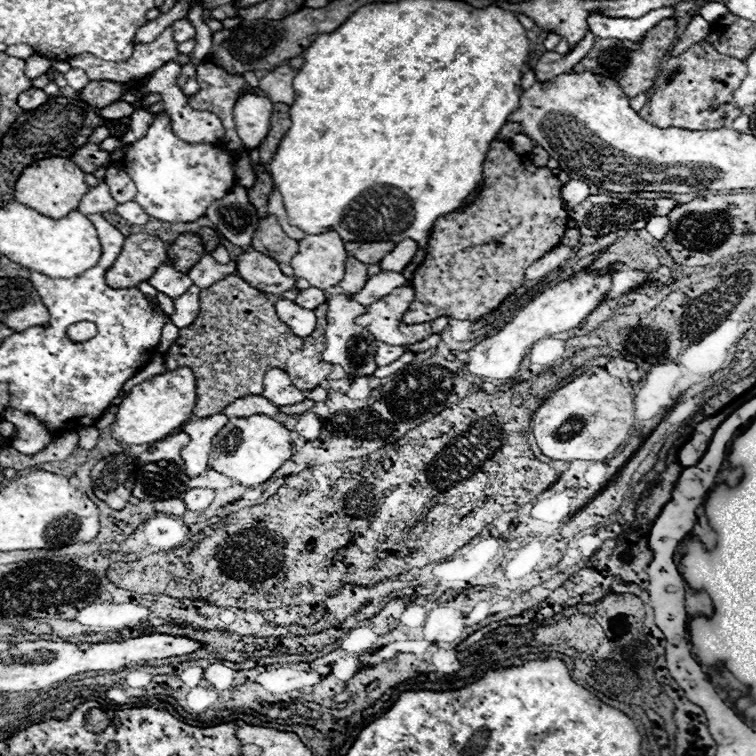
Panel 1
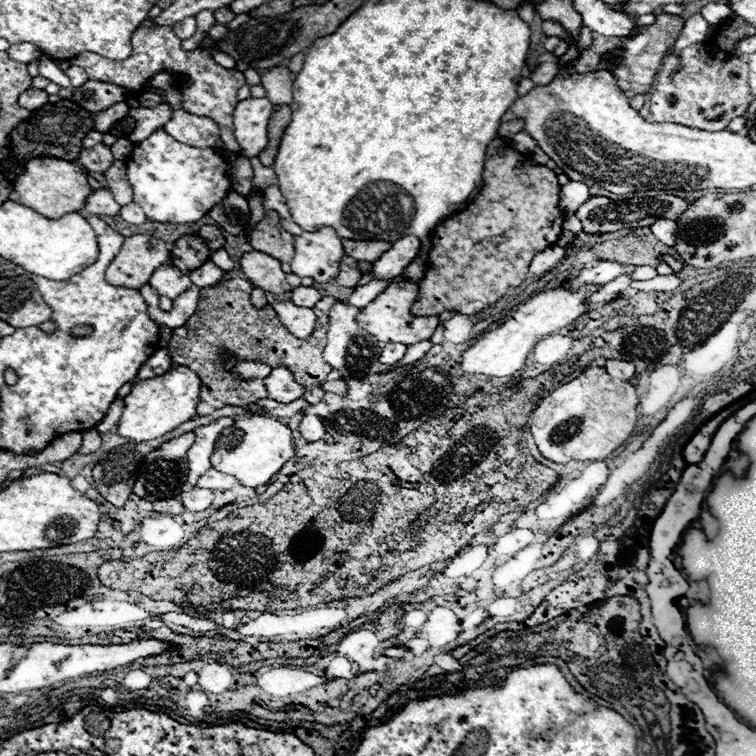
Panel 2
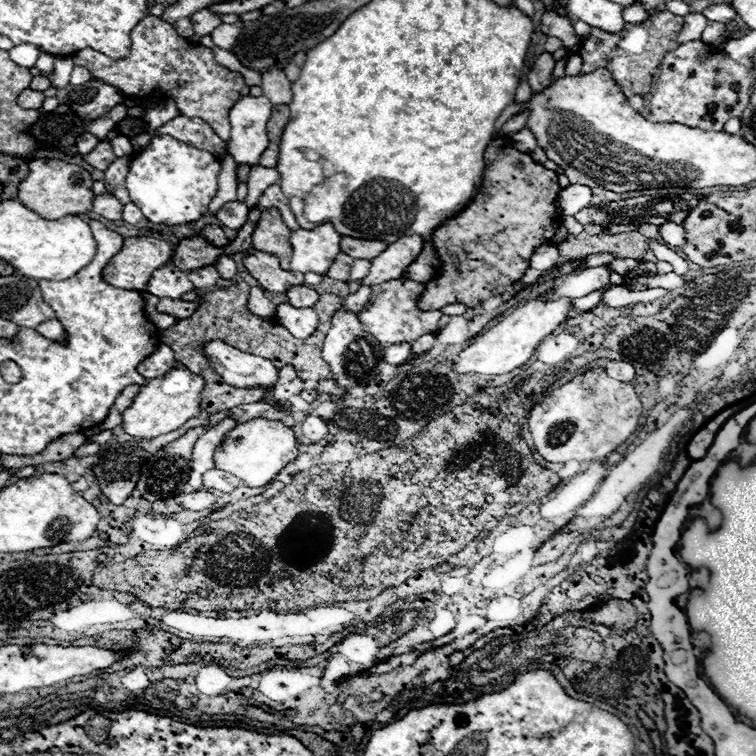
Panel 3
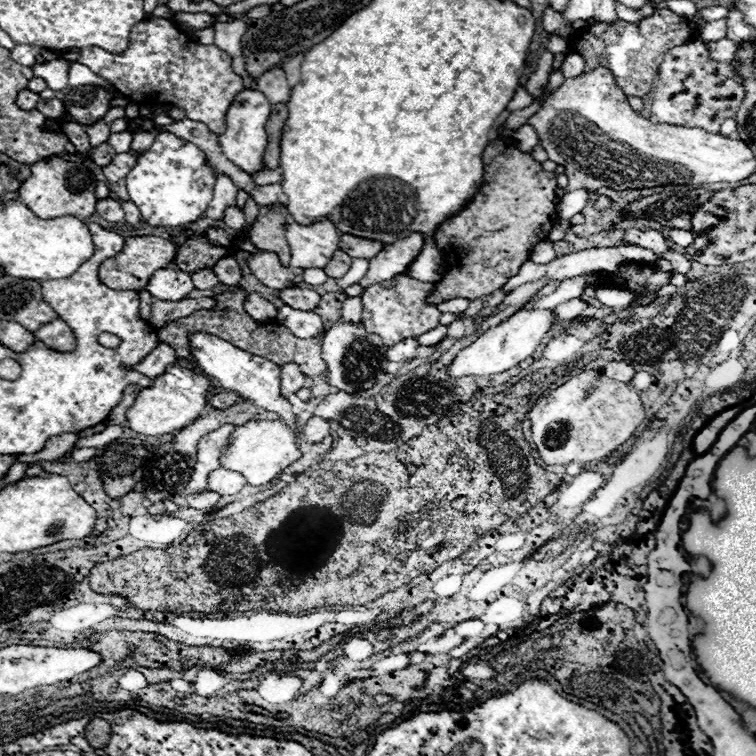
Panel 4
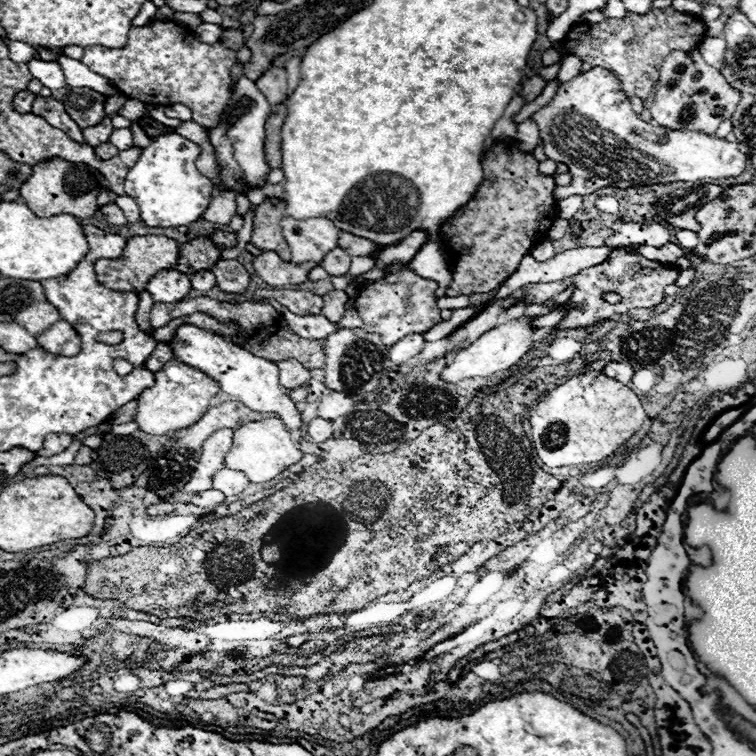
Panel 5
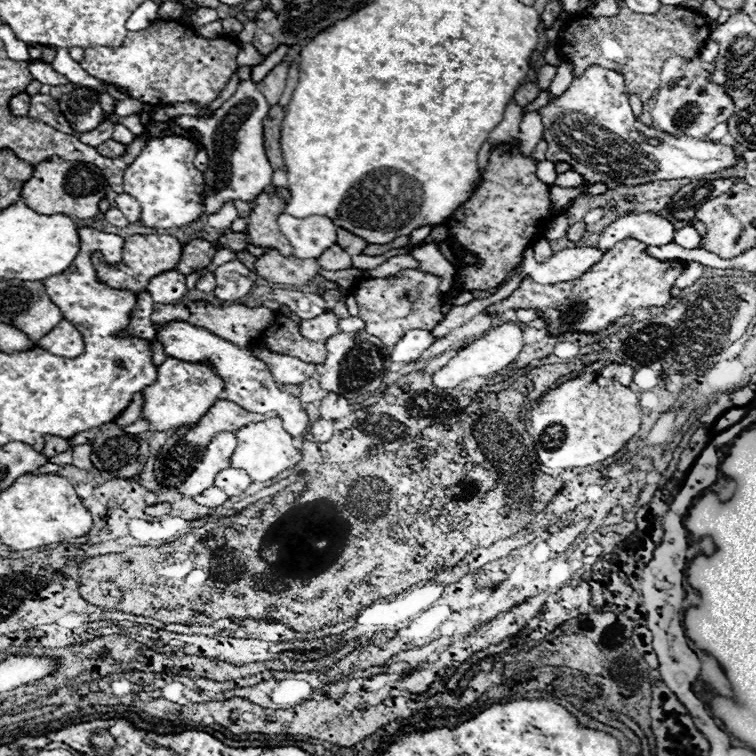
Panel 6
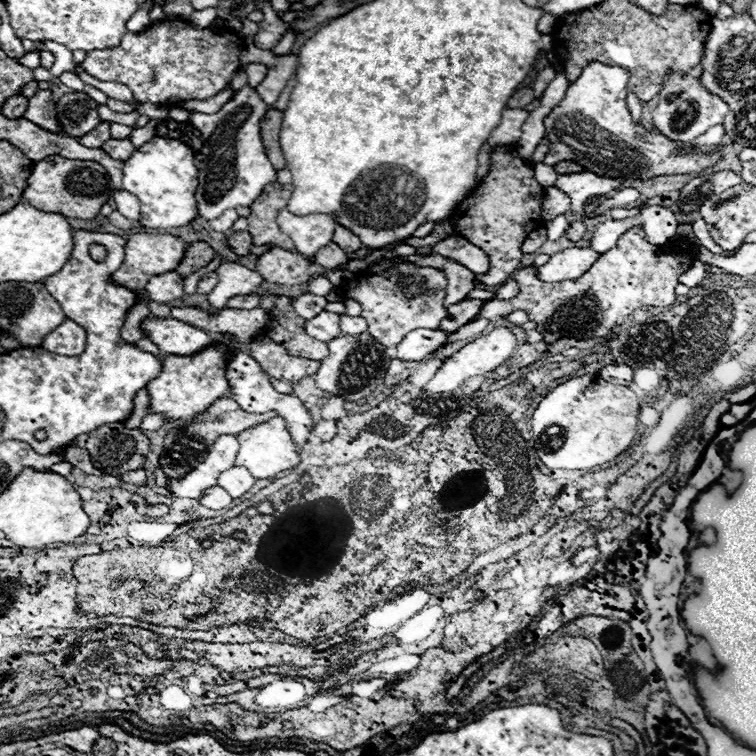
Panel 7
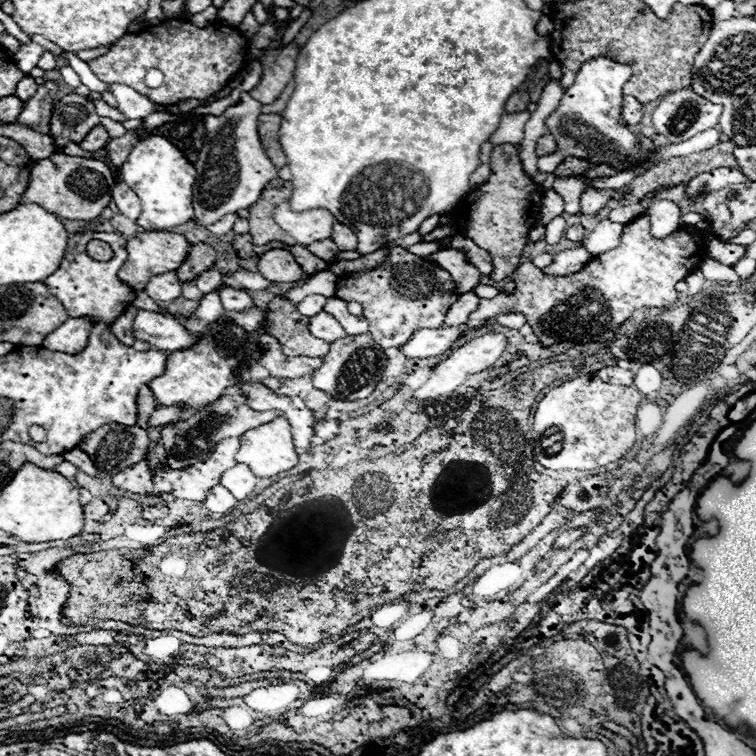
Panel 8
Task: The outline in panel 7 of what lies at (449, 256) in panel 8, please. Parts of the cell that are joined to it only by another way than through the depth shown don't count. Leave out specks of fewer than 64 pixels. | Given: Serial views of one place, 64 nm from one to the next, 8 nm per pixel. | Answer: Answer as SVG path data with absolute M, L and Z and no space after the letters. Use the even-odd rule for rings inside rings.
M438 254L432 258L420 258L420 266L436 266L448 274L448 288L446 288L446 302L444 302L446 308L452 306L454 302L462 300L474 288L474 278L468 268L464 268L452 260L446 260Z

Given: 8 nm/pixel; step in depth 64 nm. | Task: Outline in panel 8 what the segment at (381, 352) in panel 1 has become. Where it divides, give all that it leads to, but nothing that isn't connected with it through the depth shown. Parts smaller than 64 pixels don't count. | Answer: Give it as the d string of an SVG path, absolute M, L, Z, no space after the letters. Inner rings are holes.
M456 326L456 328L424 328L420 332L414 332L408 340L408 344L400 346L400 352L408 358L428 358L444 354L462 334L468 332L468 326Z

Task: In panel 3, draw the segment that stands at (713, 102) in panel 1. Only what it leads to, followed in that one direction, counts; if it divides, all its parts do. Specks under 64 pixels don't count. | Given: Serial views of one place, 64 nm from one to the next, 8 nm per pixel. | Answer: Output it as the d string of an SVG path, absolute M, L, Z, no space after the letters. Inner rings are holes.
M694 40L664 56L658 80L652 88L650 116L654 122L676 122L702 130L722 130L730 118L740 118L752 96L752 72L748 66L722 56L718 48Z

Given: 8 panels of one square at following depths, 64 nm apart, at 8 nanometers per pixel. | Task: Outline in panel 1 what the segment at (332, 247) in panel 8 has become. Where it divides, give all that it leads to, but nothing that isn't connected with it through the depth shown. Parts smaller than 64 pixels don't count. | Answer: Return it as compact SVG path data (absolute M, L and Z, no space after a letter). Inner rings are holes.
M348 258L346 260L344 280L340 282L340 288L344 288L348 294L356 294L358 290L364 288L366 280L368 280L368 268L366 268L366 264L358 262L356 258Z

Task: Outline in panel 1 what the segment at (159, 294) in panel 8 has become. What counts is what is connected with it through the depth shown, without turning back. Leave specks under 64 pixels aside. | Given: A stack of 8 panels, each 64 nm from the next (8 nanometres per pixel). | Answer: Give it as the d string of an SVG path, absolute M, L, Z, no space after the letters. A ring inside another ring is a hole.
M164 264L164 268L158 268L158 270L152 274L152 280L148 280L148 282L150 282L158 292L164 292L164 294L170 296L170 298L182 296L182 294L192 286L192 280L190 280L186 274L174 270L172 266L166 266L166 264Z

